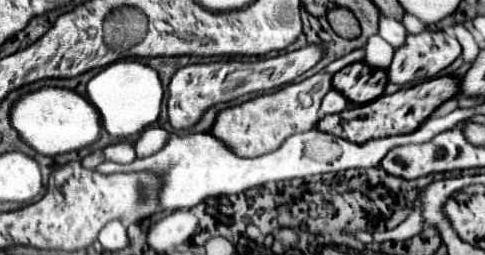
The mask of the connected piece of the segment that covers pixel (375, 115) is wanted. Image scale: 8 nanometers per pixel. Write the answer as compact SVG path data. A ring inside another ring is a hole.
M442 76L442 78L434 78L410 88L402 88L394 94L384 94L378 100L372 100L370 104L364 106L354 106L350 110L344 110L340 114L332 114L326 116L318 122L318 128L324 132L330 132L334 136L346 138L348 142L354 144L364 144L368 140L374 138L384 138L384 136L396 136L396 134L410 134L414 132L424 120L430 118L430 114L444 104L446 100L458 96L458 86L460 86L460 78L458 76Z

